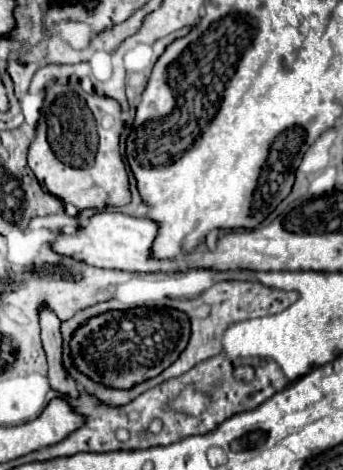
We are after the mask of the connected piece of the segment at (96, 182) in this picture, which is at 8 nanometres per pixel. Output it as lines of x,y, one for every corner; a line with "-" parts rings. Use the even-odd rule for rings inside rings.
76,81
58,85
54,83
46,89
46,99
42,107
42,117
36,129
36,139
28,151
28,165
36,179
46,187
46,191
64,203
74,205
78,211
104,207
122,207
132,201
128,173
120,155
120,133
124,123
120,119
120,105
114,99
98,97
96,93
84,93

